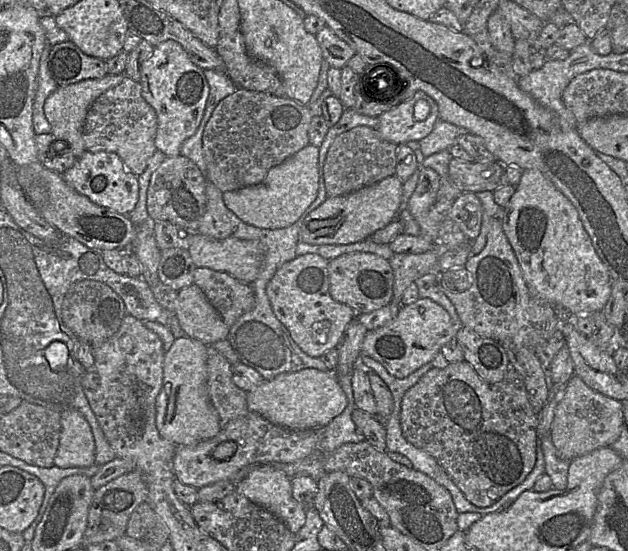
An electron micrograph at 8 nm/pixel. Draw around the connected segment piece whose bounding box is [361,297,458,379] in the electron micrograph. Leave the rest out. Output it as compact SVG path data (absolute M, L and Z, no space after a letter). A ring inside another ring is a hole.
M419 297L412 304L402 305L388 324L368 331L361 353L381 363L392 376L402 379L431 362L445 344L456 340L457 331L449 313L441 305Z

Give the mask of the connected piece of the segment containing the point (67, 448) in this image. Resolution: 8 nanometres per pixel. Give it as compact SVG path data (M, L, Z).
M75 409L61 413L61 432L54 466L89 467L95 463L95 441L85 417Z

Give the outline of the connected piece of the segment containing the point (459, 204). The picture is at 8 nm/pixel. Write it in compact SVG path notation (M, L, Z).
M462 192L452 203L447 215L472 242L480 233L482 206L473 192Z

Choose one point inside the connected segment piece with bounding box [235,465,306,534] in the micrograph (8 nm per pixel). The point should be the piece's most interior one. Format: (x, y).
(270, 488)

